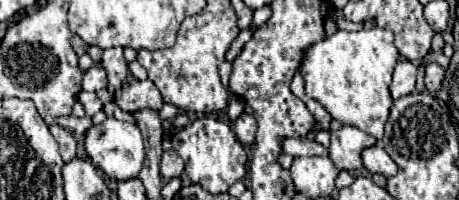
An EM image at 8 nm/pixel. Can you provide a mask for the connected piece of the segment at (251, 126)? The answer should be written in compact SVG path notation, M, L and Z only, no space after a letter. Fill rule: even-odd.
M243 113L239 115L239 119L233 123L233 131L237 135L237 139L243 143L243 145L253 145L255 141L255 131L257 131L257 123L251 115Z

